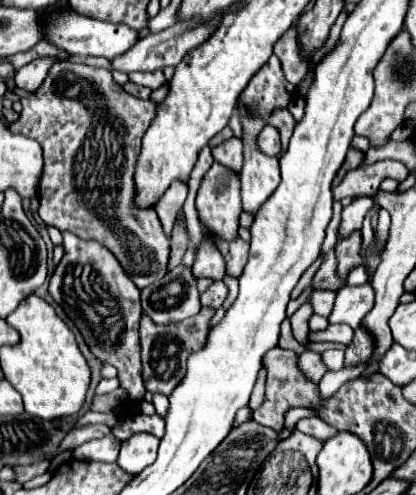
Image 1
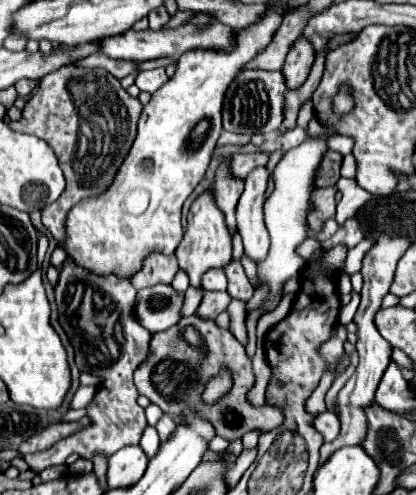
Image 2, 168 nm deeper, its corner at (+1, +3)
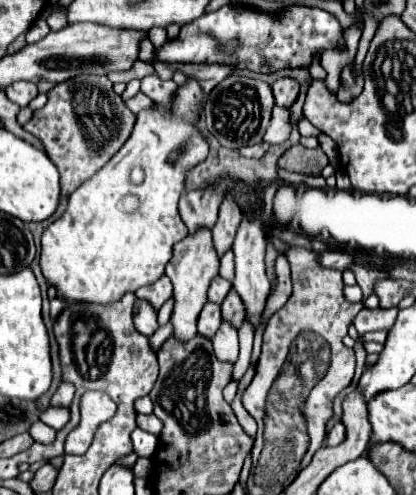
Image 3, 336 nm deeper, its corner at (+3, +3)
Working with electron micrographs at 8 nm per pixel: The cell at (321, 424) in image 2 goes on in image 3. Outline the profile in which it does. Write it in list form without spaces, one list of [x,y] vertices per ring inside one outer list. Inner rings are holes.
[[[339,422],[339,424],[335,424],[335,428],[327,434],[327,444],[329,446],[337,446],[337,444],[341,444],[345,440],[345,426]]]

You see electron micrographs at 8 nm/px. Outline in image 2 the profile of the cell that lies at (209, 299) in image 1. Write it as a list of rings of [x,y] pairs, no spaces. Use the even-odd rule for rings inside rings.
[[[205,292],[197,314],[203,318],[215,318],[227,308],[229,302],[231,302],[231,296],[227,292]]]

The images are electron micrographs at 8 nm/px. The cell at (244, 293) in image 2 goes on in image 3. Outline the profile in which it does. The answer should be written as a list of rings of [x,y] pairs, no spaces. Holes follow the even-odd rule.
[[[231,290],[229,296],[225,298],[225,302],[221,304],[221,316],[223,316],[223,320],[229,322],[235,330],[241,328],[243,318],[245,318],[245,308],[243,308],[243,302],[241,302],[241,298],[237,296],[235,290]]]

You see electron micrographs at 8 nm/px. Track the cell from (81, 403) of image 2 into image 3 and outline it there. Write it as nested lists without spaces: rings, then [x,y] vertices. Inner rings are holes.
[[[47,408],[41,412],[39,420],[45,422],[47,426],[59,430],[61,426],[65,426],[69,422],[69,408]]]

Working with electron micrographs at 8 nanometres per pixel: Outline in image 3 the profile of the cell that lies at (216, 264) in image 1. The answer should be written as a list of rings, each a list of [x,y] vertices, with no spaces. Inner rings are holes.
[[[215,276],[215,280],[211,282],[211,288],[209,288],[209,300],[215,304],[221,304],[225,300],[225,296],[229,294],[229,290],[231,290],[231,282],[227,282],[221,276]]]

